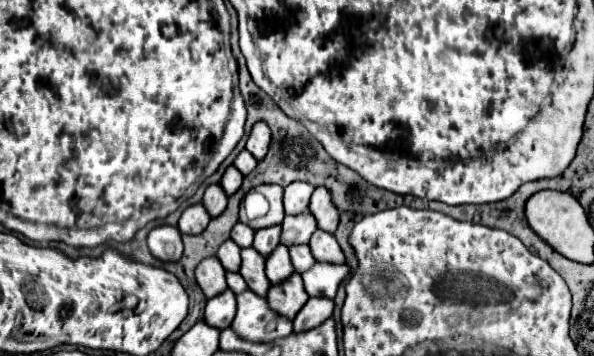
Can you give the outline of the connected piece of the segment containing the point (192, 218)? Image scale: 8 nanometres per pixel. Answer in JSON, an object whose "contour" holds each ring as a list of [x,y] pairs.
{"contour":[[[192,204],[188,206],[178,222],[178,228],[182,234],[200,234],[210,222],[210,214],[206,212],[204,204]]]}

